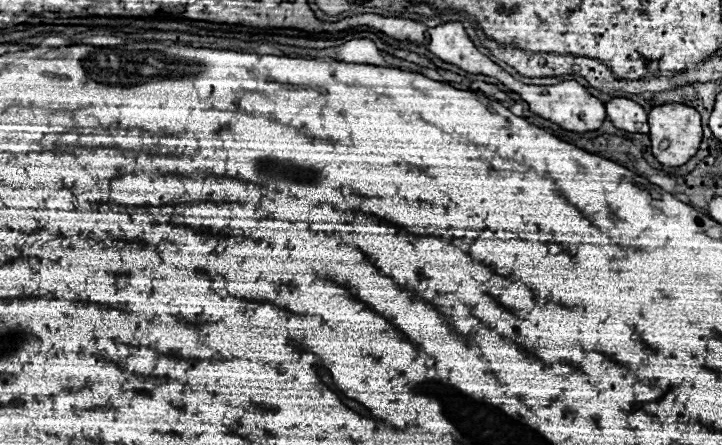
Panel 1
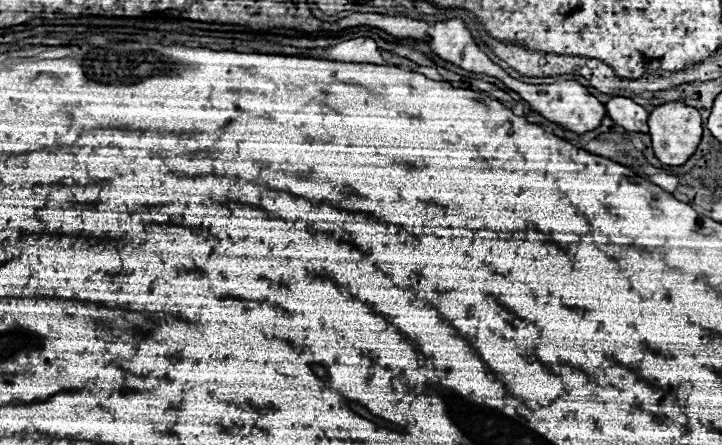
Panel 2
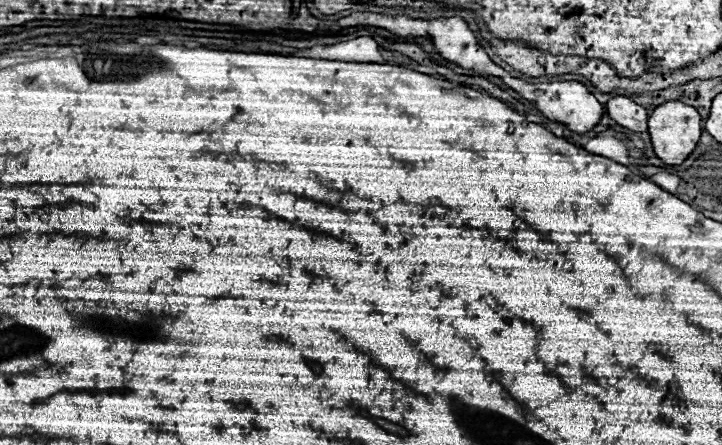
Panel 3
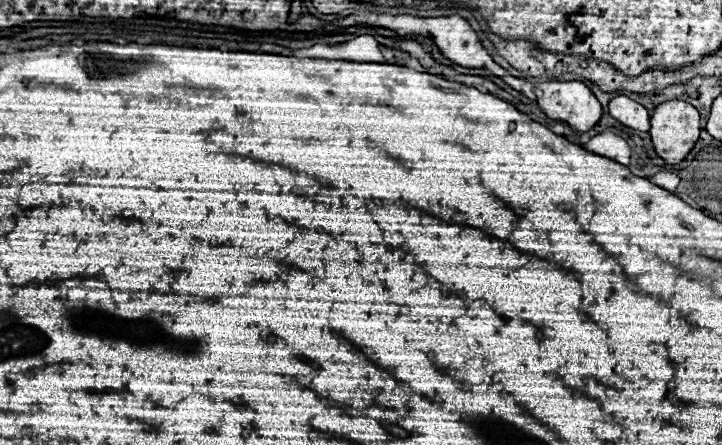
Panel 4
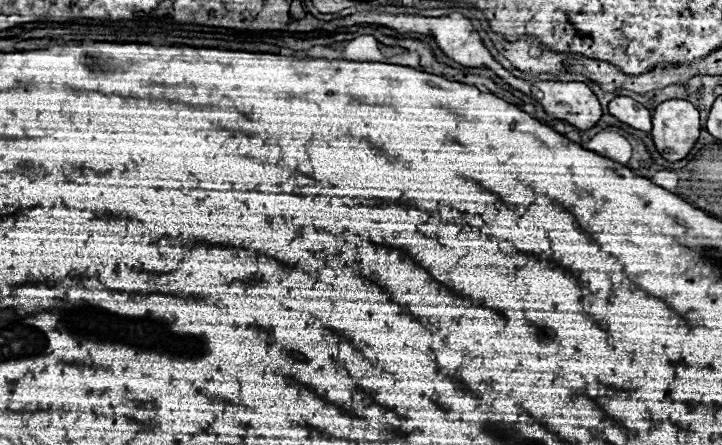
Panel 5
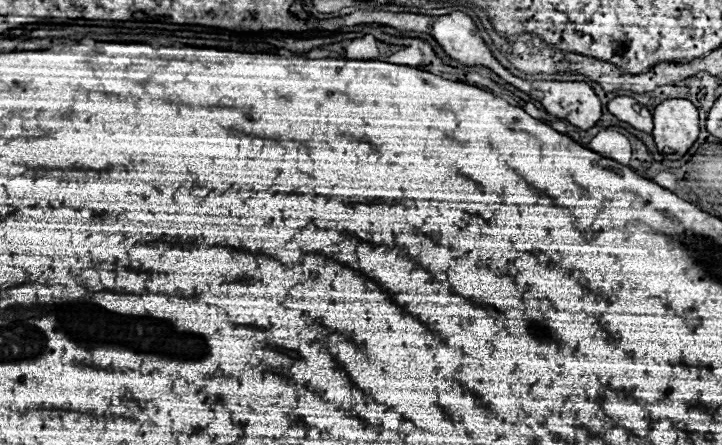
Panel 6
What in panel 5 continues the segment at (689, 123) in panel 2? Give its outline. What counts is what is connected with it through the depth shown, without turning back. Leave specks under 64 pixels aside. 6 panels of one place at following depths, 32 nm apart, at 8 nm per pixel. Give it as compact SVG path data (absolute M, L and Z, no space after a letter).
M666 100L652 116L652 138L668 162L682 160L700 134L698 110L688 100Z

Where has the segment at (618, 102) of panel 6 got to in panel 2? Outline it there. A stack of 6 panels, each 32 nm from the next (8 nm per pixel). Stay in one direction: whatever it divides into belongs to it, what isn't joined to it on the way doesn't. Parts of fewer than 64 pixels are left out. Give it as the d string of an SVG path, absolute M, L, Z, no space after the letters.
M616 96L606 102L606 112L614 120L614 124L630 130L630 132L648 132L648 112L630 98Z

